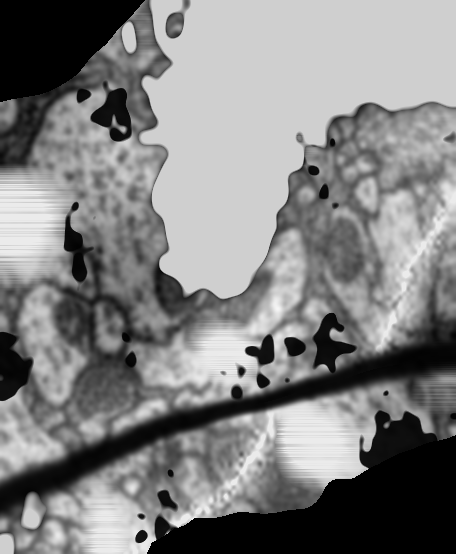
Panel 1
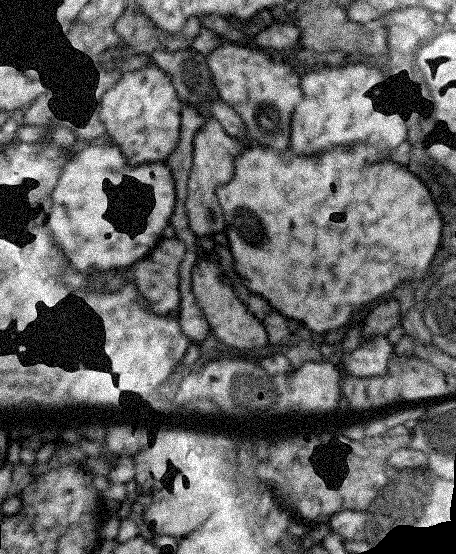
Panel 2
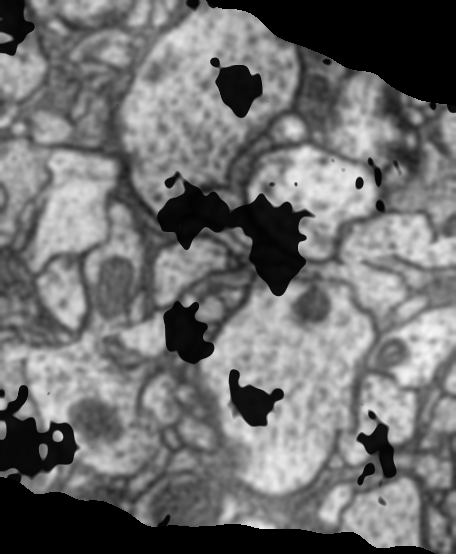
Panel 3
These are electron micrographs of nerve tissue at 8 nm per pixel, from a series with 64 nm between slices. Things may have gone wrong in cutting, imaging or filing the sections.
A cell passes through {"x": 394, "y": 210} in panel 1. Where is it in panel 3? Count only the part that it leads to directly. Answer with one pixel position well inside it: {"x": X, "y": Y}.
{"x": 70, "y": 216}

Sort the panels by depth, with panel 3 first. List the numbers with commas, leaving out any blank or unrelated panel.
3, 2, 1

